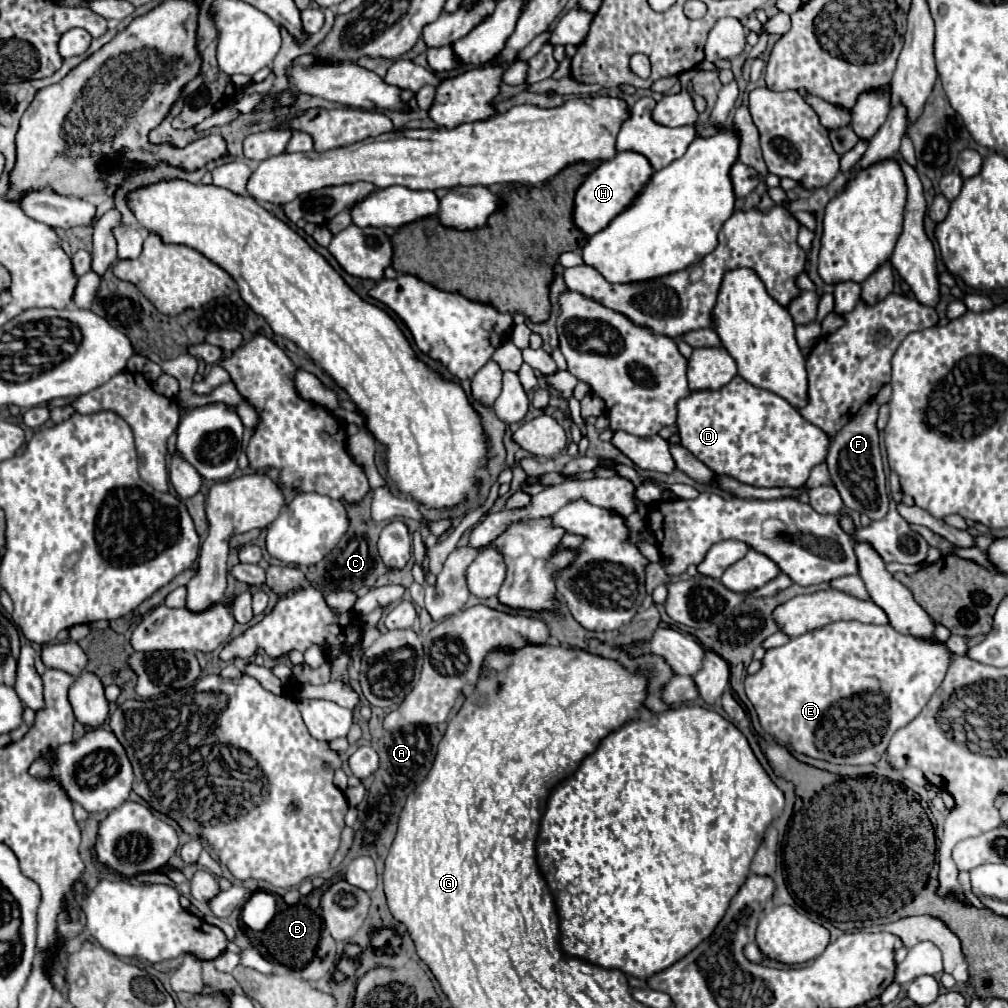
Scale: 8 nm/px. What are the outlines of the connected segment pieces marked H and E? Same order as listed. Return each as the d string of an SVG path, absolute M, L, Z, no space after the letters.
M619 152L615 158L603 162L577 190L575 194L575 210L573 210L573 220L575 226L585 232L587 236L593 236L601 232L609 222L621 214L621 210L627 210L633 204L633 198L641 194L641 186L649 182L653 174L651 162L637 152Z
M833 622L821 630L791 638L789 644L767 650L763 668L745 680L745 692L755 706L765 732L795 752L821 758L831 764L875 764L891 736L909 724L941 686L949 666L945 642L925 642L899 634L893 626L863 622Z

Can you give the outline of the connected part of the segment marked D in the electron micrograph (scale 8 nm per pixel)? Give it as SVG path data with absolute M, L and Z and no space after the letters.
M735 376L715 392L691 392L679 404L681 444L715 474L755 488L801 488L811 470L823 464L829 434L807 422L789 402Z

